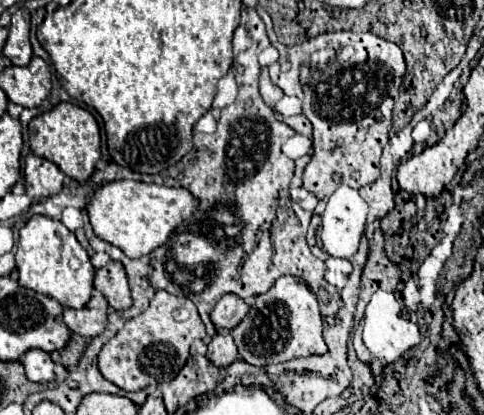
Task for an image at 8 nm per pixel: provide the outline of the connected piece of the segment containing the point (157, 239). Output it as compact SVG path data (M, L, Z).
M109 181L95 191L87 213L93 231L103 241L119 247L127 257L145 257L161 247L169 235L195 213L197 205L199 201L191 197L189 189L141 181Z

